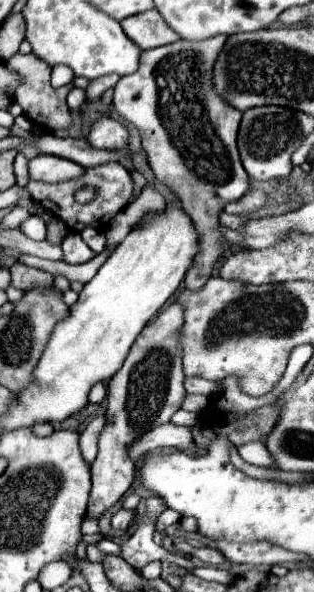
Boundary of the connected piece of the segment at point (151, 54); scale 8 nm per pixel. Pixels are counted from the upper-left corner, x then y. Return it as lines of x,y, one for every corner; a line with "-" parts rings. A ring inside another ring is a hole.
221,34
199,42
177,40
145,50
139,70
131,76
123,76
113,94
117,114
141,132
143,150
147,152
155,178
173,190
185,206
185,212
193,218
201,238
201,250
185,276
189,290
203,288
221,254
219,212
227,202
239,200
249,188
249,178
237,152
237,130
243,112
229,106
211,82
213,64
225,40
227,36

